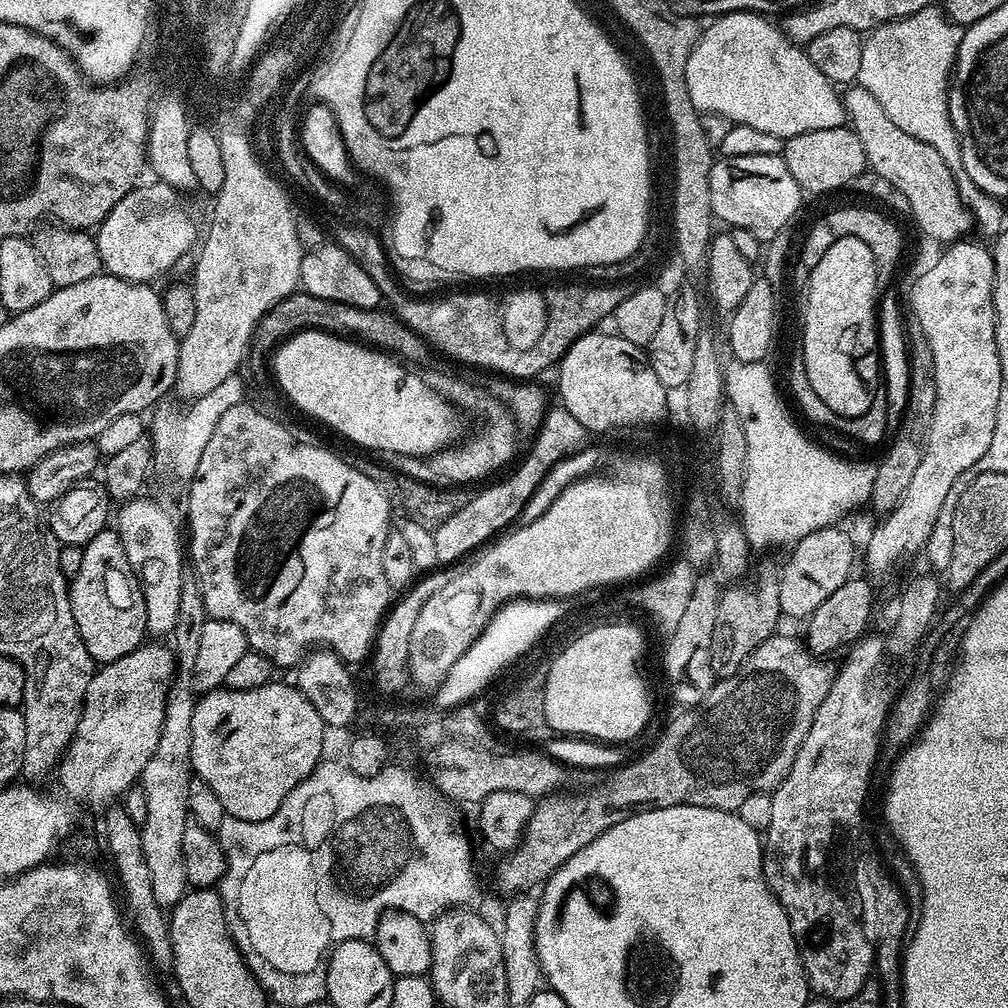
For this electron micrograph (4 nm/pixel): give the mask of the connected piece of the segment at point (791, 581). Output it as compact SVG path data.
M833 526L814 530L814 534L806 534L791 549L792 557L784 564L784 573L778 576L780 586L780 610L785 617L811 616L838 586L842 586L853 575L852 563L858 560L858 548L852 545L852 540L843 532L843 527Z

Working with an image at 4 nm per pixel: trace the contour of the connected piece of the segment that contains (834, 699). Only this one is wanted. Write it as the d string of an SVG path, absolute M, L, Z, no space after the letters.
M865 635L851 645L846 654L848 658L835 673L830 694L826 694L822 706L818 706L818 714L814 714L814 722L810 722L810 730L806 738L802 738L802 746L798 746L798 754L786 778L771 793L773 810L762 840L764 877L782 910L786 910L786 918L790 918L790 930L794 930L794 942L800 951L809 989L817 997L833 1002L860 995L864 983L874 972L874 961L868 956L868 944L864 944L860 928L852 924L852 916L840 908L842 901L836 900L836 896L828 892L828 884L824 884L824 852L828 852L828 836L851 829L864 810L872 767L876 764L876 756L881 755L881 732L894 699L892 684L887 680L889 661L885 641L872 635Z

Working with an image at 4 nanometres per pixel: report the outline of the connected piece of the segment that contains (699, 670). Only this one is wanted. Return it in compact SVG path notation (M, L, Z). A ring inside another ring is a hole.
M699 575L682 618L674 626L668 649L664 652L664 672L672 683L672 692L680 706L695 706L704 699L718 677L711 668L711 640L714 638L722 585L712 576Z

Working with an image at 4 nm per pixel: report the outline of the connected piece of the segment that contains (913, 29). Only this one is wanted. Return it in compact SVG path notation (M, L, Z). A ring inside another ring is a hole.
M936 6L923 8L909 16L902 16L899 20L892 20L888 24L881 24L880 27L873 28L864 41L862 70L858 84L870 94L874 94L874 98L878 98L882 110L886 110L886 114L894 122L894 126L898 126L906 134L910 134L930 146L934 146L934 150L938 150L938 154L942 154L958 187L964 190L969 187L970 181L962 166L960 137L956 135L948 113L948 85L954 72L961 35L961 25L948 19L947 15Z

